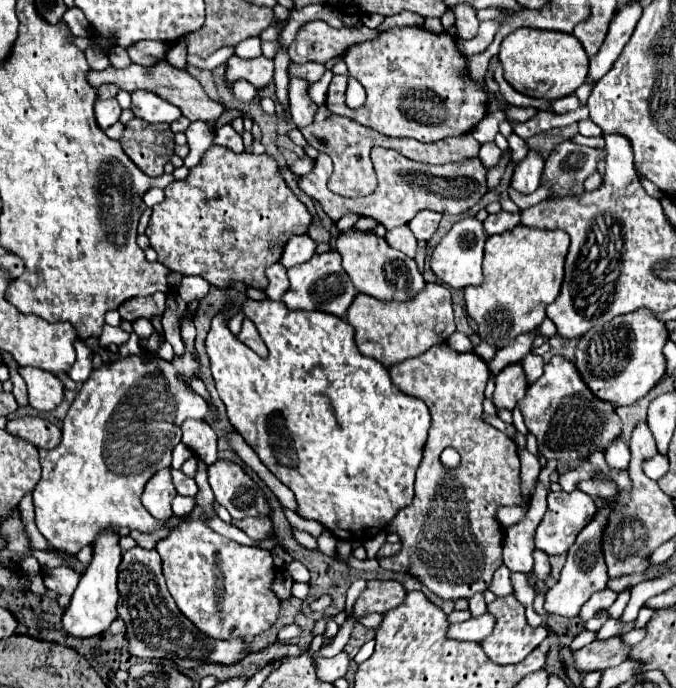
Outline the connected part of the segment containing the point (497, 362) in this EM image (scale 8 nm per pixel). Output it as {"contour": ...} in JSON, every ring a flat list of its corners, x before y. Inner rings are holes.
{"contour":[[535,328,535,330,531,330,523,336,517,336,509,346,501,348,497,352,497,356,493,358,493,362,489,362,489,370,493,374,497,374,501,368,505,368,509,364,515,364,515,362,521,362,529,354,529,350,533,348,533,340,535,340,537,334,539,334,539,330]]}

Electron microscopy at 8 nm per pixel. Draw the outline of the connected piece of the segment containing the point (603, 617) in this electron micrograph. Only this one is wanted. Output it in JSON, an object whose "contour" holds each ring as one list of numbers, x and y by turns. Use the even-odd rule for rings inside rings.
{"contour":[[599,610,591,620,587,620,585,622,585,628,587,630,593,630,593,632,597,632,605,622,609,620,609,614,607,614,607,610]]}

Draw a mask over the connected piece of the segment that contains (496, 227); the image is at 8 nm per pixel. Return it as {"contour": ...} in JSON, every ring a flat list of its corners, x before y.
{"contour":[[501,210,499,214,489,214,487,220,483,222,483,228,485,228,487,236,493,236,493,234,507,232,509,228,515,228,517,224,519,224,519,212,511,214,511,212]]}

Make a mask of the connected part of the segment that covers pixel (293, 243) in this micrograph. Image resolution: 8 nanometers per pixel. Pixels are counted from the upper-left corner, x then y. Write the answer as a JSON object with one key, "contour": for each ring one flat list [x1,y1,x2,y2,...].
{"contour":[[307,234,293,236,285,244,285,254,281,256,281,264,287,268,303,264,315,254,315,248,317,248,317,242,311,236,307,236]]}

